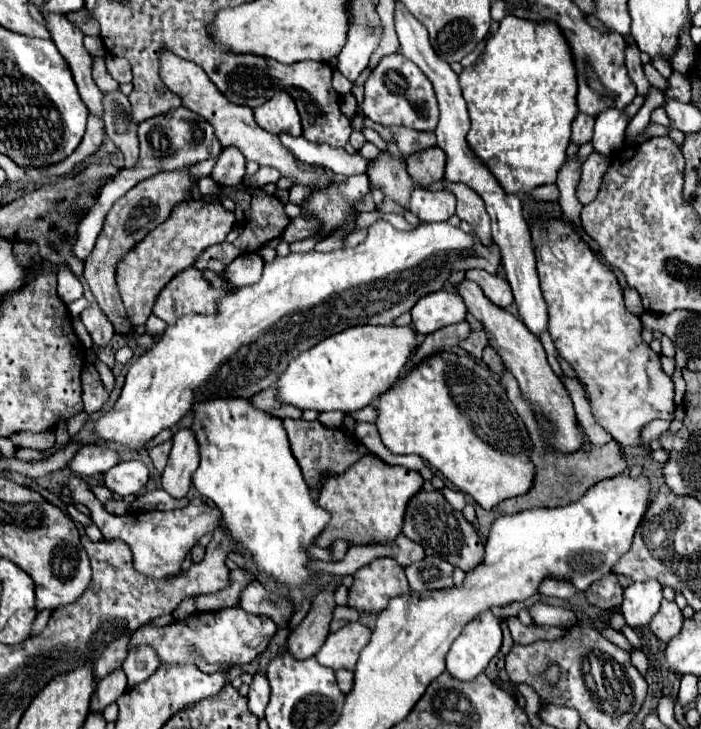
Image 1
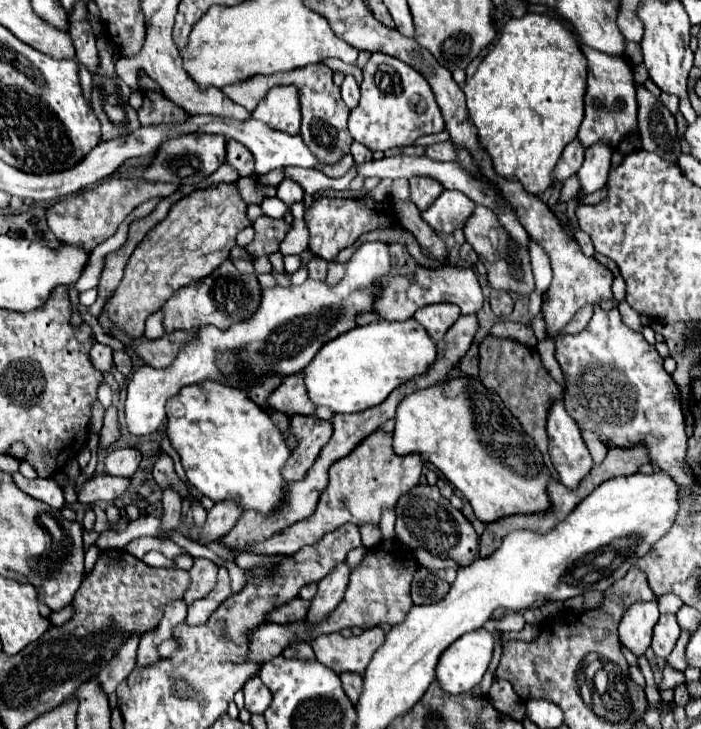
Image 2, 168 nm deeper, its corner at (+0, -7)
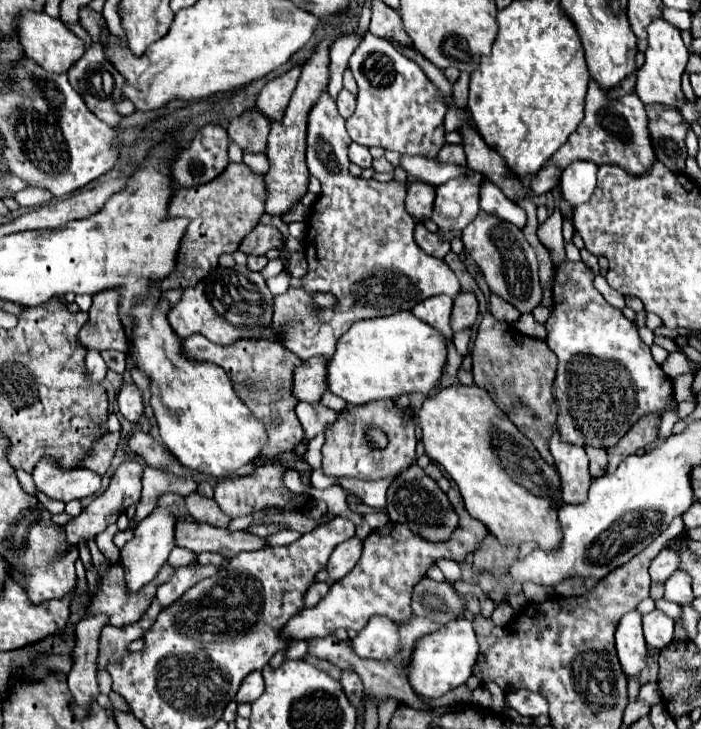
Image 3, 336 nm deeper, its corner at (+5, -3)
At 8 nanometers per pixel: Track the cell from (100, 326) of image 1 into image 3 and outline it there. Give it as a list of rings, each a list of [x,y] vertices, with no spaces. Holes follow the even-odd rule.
[[[89,351],[89,353],[87,353],[87,357],[85,357],[85,367],[87,367],[89,381],[93,381],[93,383],[101,383],[101,381],[105,379],[107,365],[105,365],[103,357],[99,355],[99,351]]]

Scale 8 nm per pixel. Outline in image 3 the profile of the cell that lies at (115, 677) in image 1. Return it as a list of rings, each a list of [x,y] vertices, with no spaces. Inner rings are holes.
[[[155,597],[153,603],[149,605],[149,611],[145,611],[145,615],[141,615],[137,623],[131,623],[129,627],[105,625],[99,639],[99,659],[97,659],[99,669],[105,669],[107,663],[115,663],[123,655],[127,655],[127,645],[139,639],[155,623],[159,611],[161,611],[161,605],[157,603],[157,597]]]

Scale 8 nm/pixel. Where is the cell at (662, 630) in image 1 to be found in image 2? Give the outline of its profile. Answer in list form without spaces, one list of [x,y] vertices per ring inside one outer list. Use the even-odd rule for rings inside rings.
[[[660,615],[654,637],[652,637],[652,649],[658,657],[668,657],[680,637],[680,625],[676,621],[676,615]]]

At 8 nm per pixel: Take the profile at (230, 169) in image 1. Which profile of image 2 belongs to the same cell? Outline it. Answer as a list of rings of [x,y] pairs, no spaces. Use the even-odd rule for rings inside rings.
[[[230,139],[226,143],[226,161],[230,167],[234,167],[238,171],[240,177],[250,177],[254,175],[254,157],[250,155],[250,151],[246,147],[242,147],[242,143]]]

